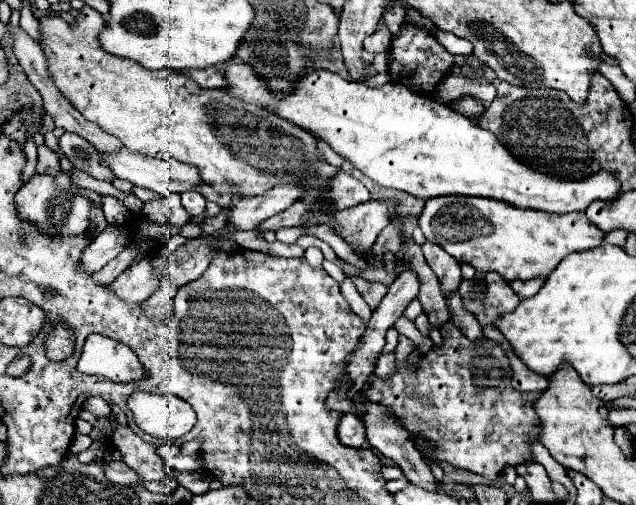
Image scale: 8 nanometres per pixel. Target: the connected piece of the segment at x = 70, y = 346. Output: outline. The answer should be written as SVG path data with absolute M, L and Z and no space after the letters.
M66 323L54 325L54 331L44 339L44 349L48 357L58 357L58 361L74 353L74 333L70 333L70 327Z

